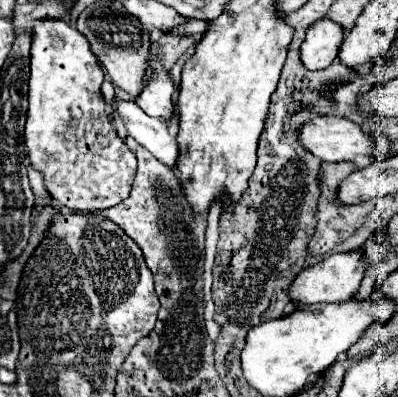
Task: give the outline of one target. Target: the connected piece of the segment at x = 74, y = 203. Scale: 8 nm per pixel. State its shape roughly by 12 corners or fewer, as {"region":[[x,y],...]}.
{"region":[[36,19],[26,147],[70,211],[128,197],[136,157],[104,71],[64,19]]}

